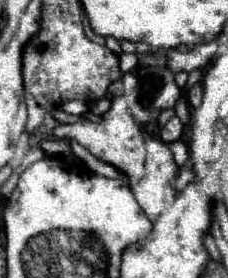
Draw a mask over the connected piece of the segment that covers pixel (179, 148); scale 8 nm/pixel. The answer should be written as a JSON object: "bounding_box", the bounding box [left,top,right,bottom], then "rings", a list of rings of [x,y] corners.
{"bounding_box":[170,139,190,170],"rings":[[[180,139],[178,141],[175,141],[174,144],[170,144],[170,150],[173,154],[174,160],[185,160],[185,163],[183,164],[183,166],[181,167],[180,170],[184,169],[187,160],[190,158],[190,152],[189,152],[189,144],[188,142],[186,142],[183,139]]]}

